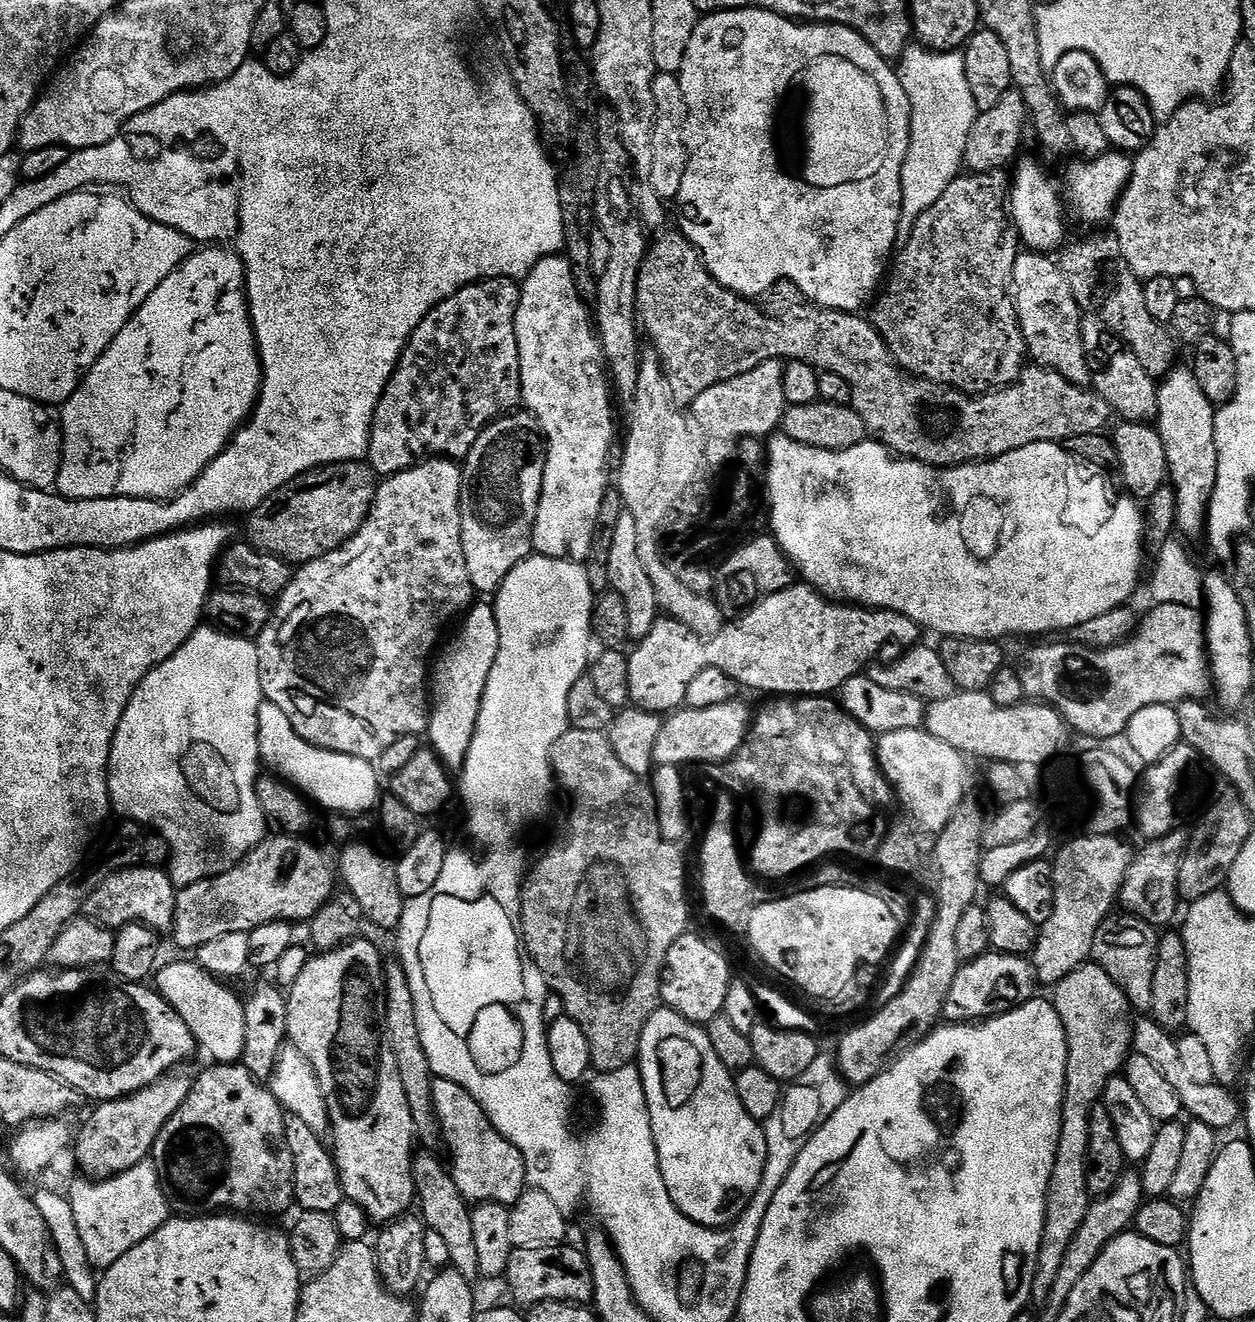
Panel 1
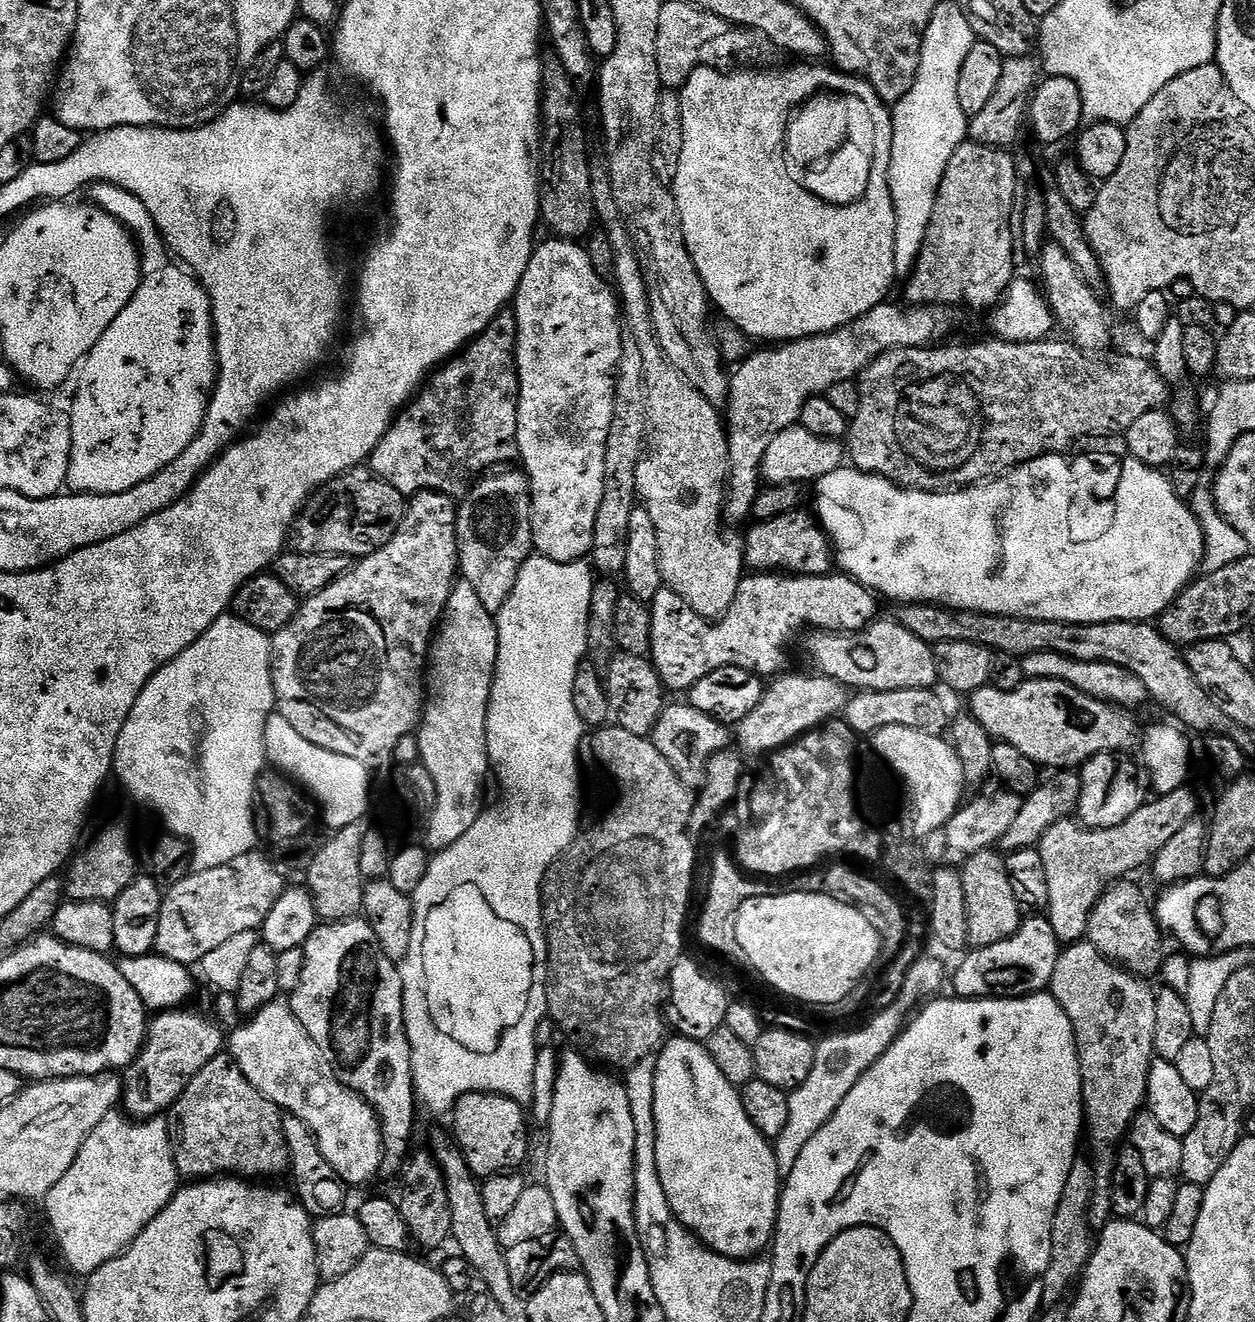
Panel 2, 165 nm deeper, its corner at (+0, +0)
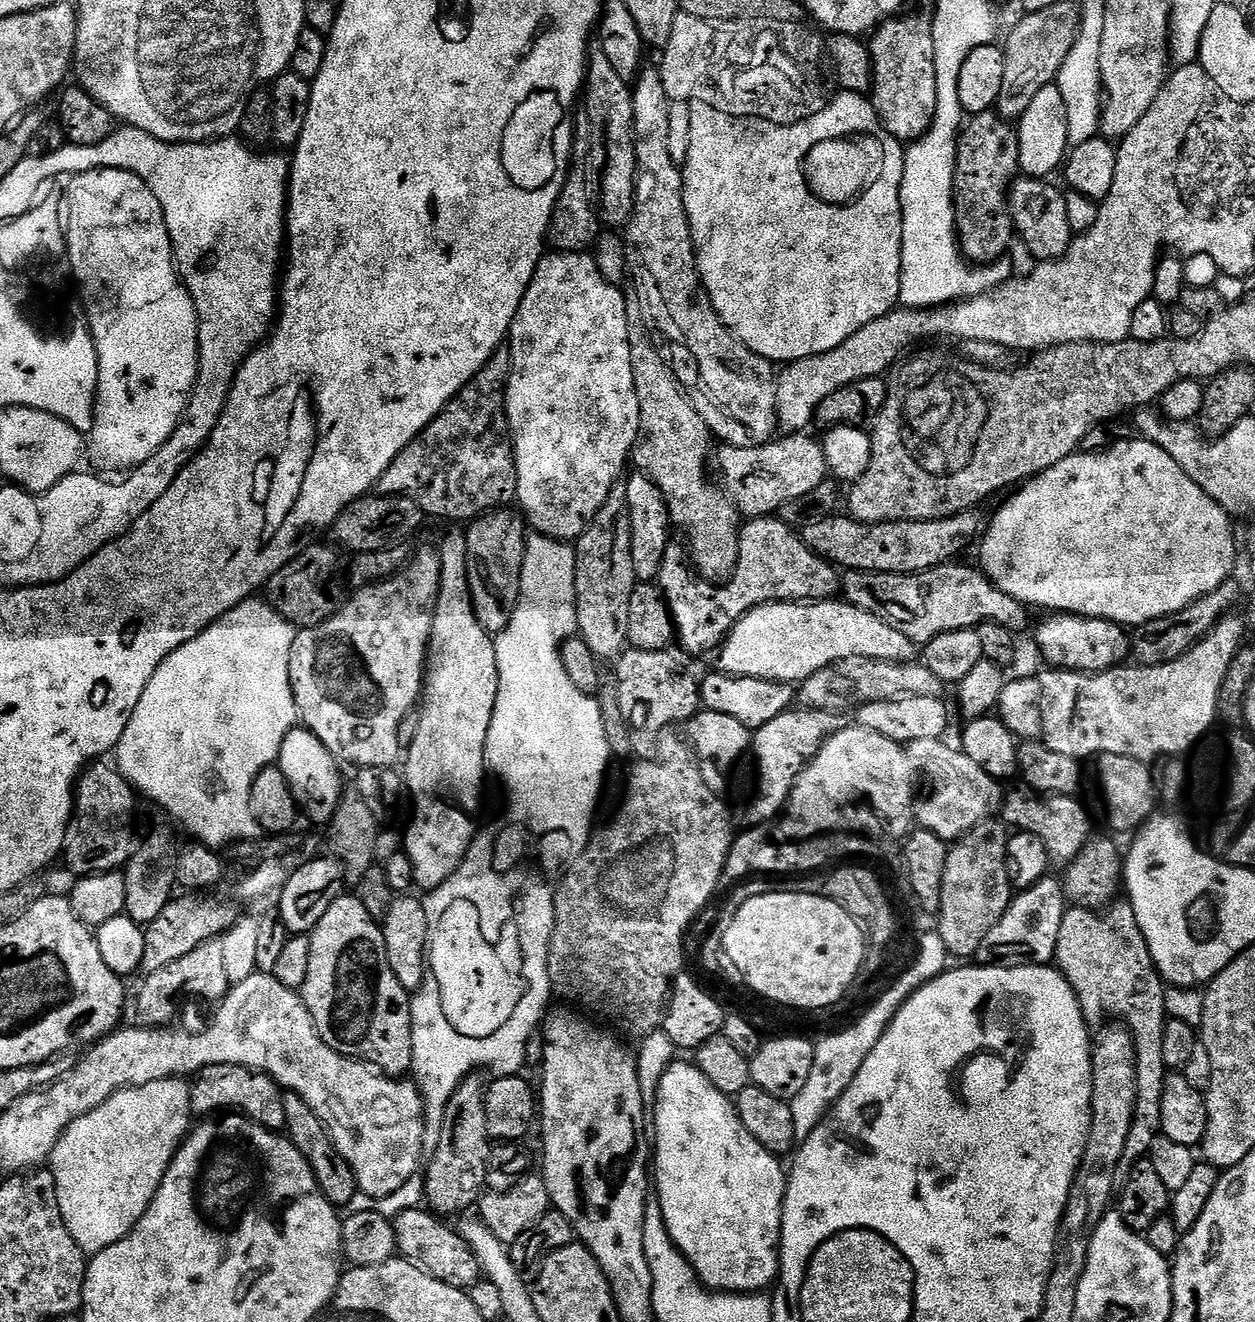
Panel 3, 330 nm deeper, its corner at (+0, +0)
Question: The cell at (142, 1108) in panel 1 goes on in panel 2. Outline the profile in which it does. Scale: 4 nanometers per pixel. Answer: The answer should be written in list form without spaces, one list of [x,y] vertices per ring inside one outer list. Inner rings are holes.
[[[181,1006],[164,1010],[148,1025],[148,1039],[136,1060],[123,1077],[124,1095],[122,1108],[131,1119],[154,1120],[167,1113],[179,1100],[186,1086],[200,1073],[202,1066],[226,1048],[226,1032],[214,1021],[200,1012],[191,1012],[191,1007]]]

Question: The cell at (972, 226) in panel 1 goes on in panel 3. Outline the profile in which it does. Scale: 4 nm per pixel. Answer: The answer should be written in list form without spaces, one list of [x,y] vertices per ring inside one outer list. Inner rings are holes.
[[[977,112],[972,120],[963,125],[956,142],[956,234],[960,254],[965,260],[980,266],[988,266],[1000,255],[1004,256],[1014,243],[1014,227],[1008,207],[1009,189],[1020,172],[1020,143],[1016,137],[1017,129],[1008,125],[1005,117],[991,112]]]

